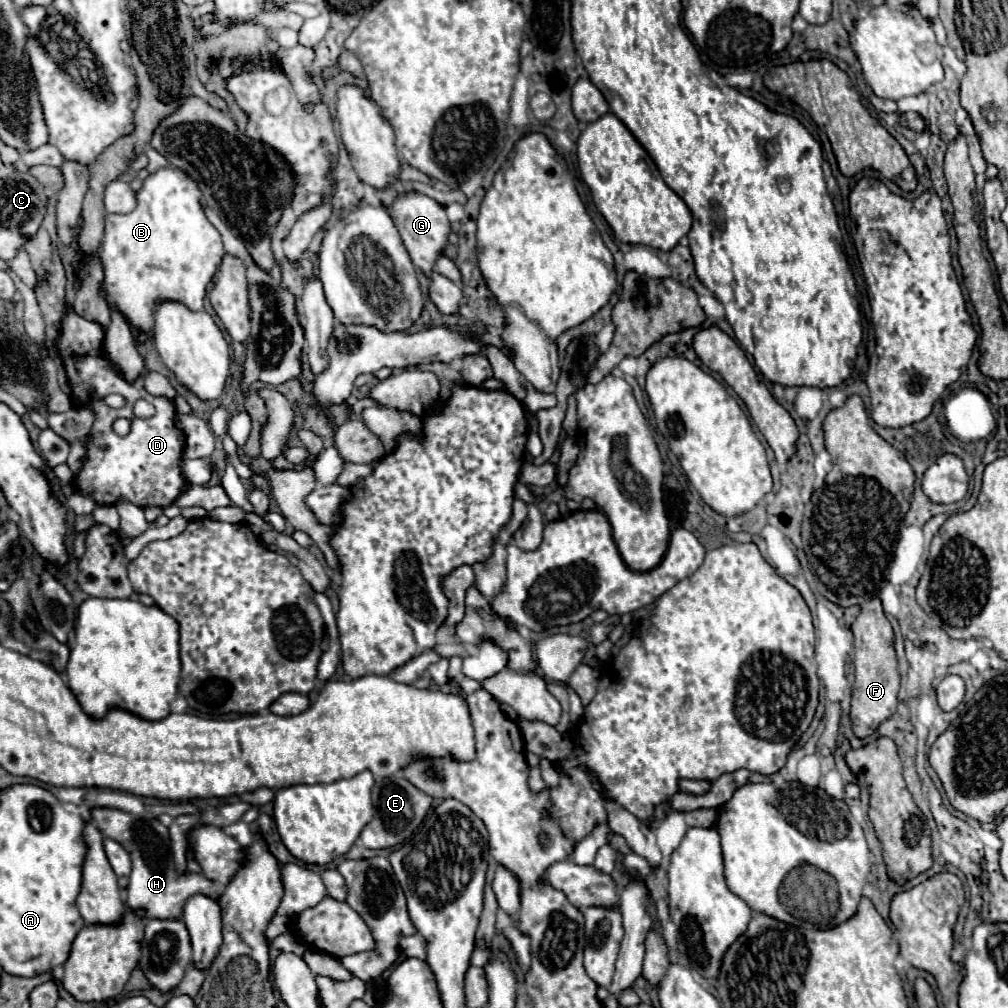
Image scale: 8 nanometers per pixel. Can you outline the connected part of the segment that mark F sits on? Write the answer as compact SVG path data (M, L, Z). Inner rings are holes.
M875 597L861 607L861 613L851 625L855 635L855 685L851 699L851 721L853 733L859 739L865 739L875 733L875 729L887 721L897 707L897 691L899 691L899 671L897 657L893 649L893 629L883 615L881 601Z

